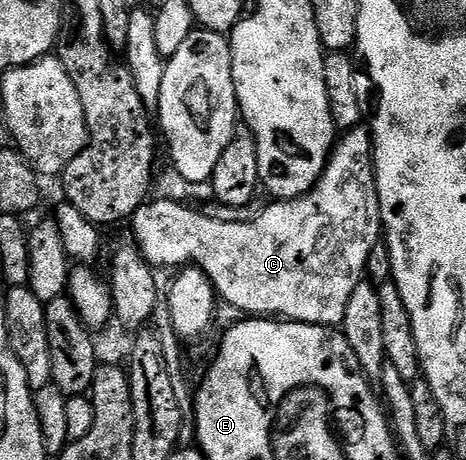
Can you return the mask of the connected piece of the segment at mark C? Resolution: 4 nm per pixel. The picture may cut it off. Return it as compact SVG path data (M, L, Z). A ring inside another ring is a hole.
M367 127L349 128L339 137L338 143L333 147L332 154L328 158L328 164L324 167L324 173L320 181L309 190L308 195L299 196L293 200L276 200L272 205L268 204L260 209L254 219L246 224L242 222L220 222L215 218L206 218L203 211L194 209L187 203L180 203L171 199L149 199L132 215L130 227L136 237L135 243L144 254L145 260L153 266L161 264L164 268L175 269L191 262L195 267L202 268L212 282L213 289L221 301L233 304L241 308L244 314L271 314L276 318L283 318L288 322L297 324L326 324L329 326L343 325L346 314L346 302L350 302L350 294L354 294L354 286L362 283L366 276L368 255L375 244L381 243L382 225L380 222L380 203L378 202L378 186L376 185L376 157L372 133Z

